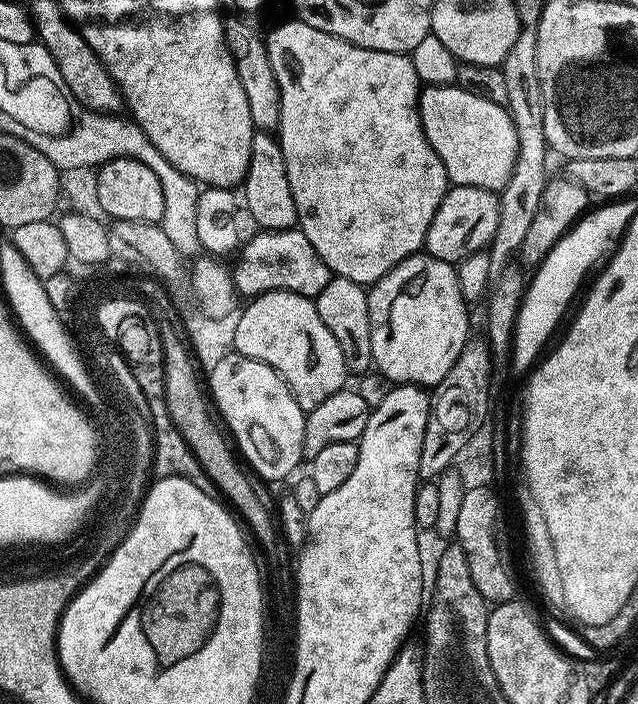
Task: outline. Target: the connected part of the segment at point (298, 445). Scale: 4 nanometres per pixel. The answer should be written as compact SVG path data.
M231 354L222 358L218 366L207 373L206 388L219 419L226 428L228 423L227 431L239 455L250 468L252 463L251 471L257 477L260 475L264 480L280 480L283 476L291 477L297 471L295 468L299 466L300 460L305 459L306 413L298 406L290 386L286 386L274 369L254 358Z

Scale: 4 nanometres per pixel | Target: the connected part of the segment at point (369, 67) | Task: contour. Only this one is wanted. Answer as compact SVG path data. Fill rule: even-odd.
M291 19L282 21L272 33L267 33L266 43L270 54L270 66L274 66L274 78L278 78L278 90L282 94L278 139L282 146L282 154L286 158L286 178L290 178L290 194L294 194L298 227L306 234L306 238L310 238L310 246L318 250L318 258L326 262L333 276L350 278L350 282L371 286L377 284L398 262L402 262L407 256L417 255L423 249L426 230L430 230L434 210L438 210L442 198L450 187L446 166L442 166L442 158L434 154L434 146L430 146L422 130L420 121L422 85L414 70L411 55L354 46L322 30L314 30L314 26L310 26L302 19Z

